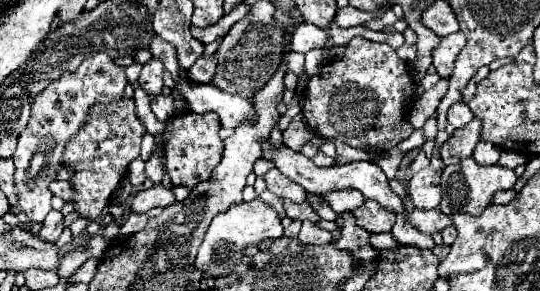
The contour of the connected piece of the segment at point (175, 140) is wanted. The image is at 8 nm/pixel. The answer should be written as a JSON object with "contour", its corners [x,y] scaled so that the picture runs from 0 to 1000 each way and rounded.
{"contour":[[[341,381],[315,409],[311,485],[304,491],[304,512],[307,512],[311,601],[319,608],[322,636],[341,636],[356,649],[393,601],[393,581],[407,560],[415,519],[415,485],[407,478],[404,450],[407,450],[407,416],[400,388],[363,395],[356,381]]]}

